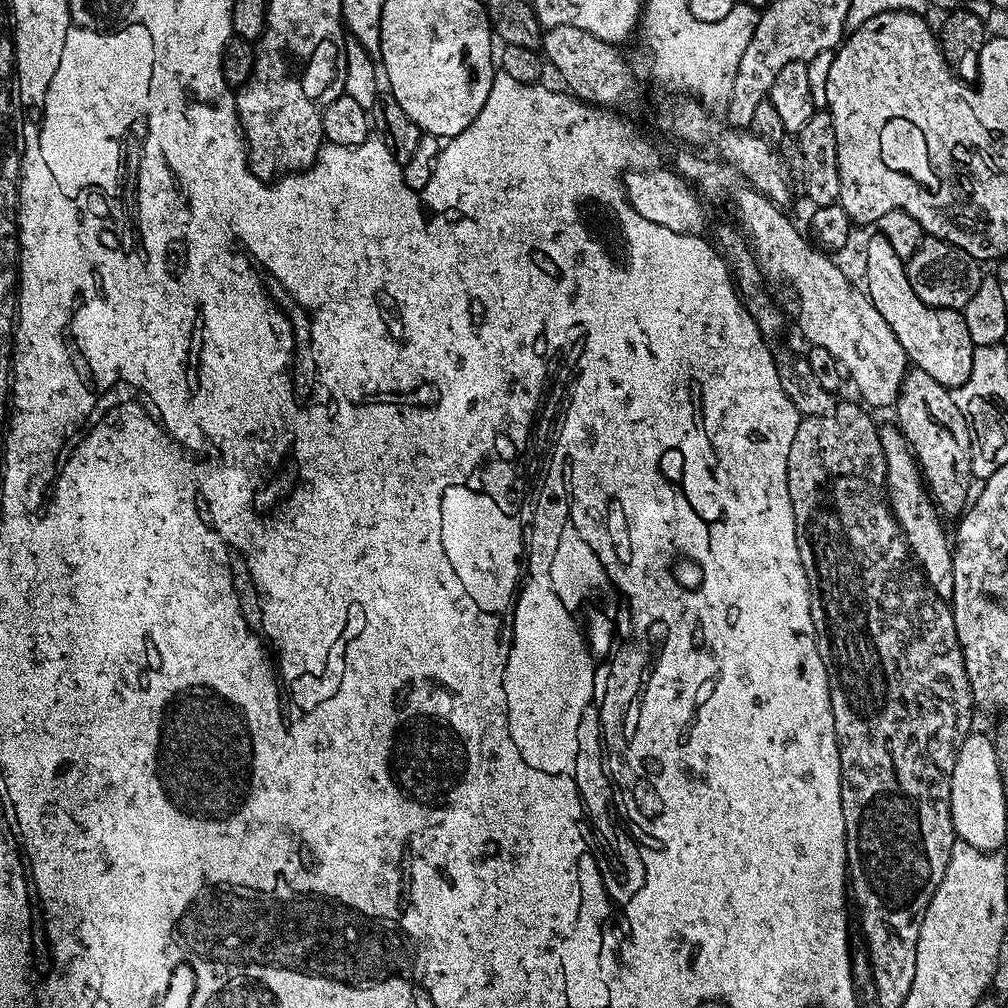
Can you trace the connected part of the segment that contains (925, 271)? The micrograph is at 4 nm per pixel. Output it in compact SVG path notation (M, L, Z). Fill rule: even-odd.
M933 236L921 239L914 254L907 257L908 281L914 294L934 308L955 308L962 310L978 290L982 279L981 261L975 260L966 250Z

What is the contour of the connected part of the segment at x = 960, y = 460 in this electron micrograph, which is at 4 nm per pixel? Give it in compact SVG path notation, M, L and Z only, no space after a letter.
M909 369L894 405L895 412L897 427L916 457L933 503L946 518L957 519L964 514L972 496L974 443L973 434L956 407L951 391L935 382L925 371Z

